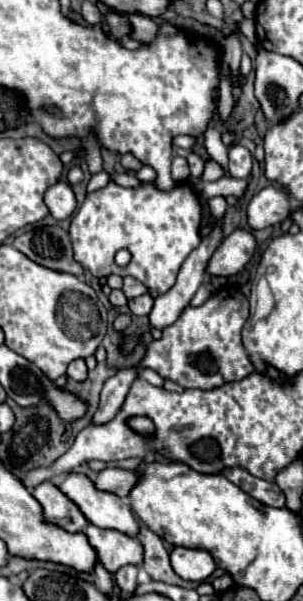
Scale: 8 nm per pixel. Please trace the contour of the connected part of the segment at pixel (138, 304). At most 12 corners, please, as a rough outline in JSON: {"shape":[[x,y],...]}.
{"shape":[[150,295],[128,301],[132,315],[148,315],[154,299]]}

